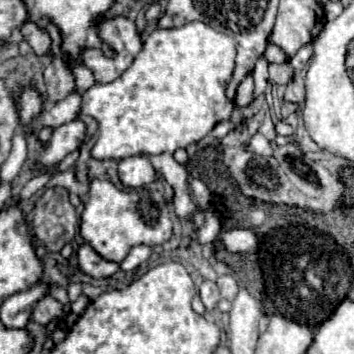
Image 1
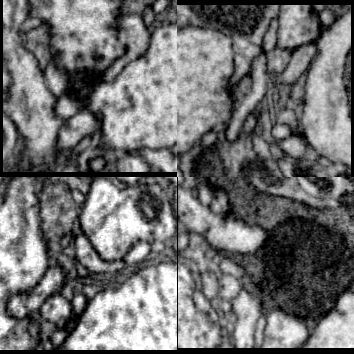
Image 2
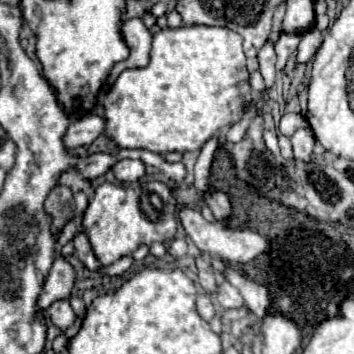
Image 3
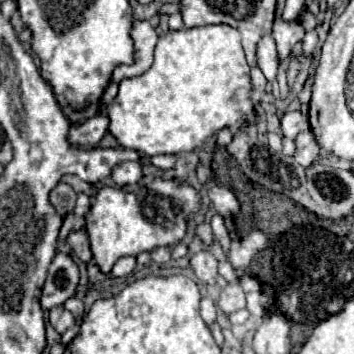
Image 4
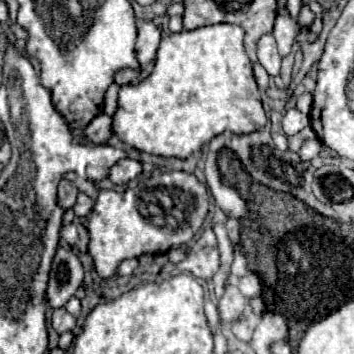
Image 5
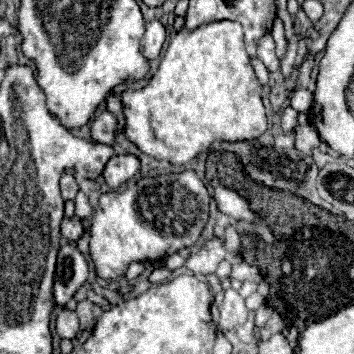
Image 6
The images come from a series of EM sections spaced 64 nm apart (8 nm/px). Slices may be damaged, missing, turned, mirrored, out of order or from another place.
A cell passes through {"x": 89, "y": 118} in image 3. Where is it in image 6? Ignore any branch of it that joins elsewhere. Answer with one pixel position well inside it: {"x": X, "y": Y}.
{"x": 103, "y": 131}

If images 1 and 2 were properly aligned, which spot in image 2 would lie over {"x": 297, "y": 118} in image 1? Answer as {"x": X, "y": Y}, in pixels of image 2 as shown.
{"x": 293, "y": 124}

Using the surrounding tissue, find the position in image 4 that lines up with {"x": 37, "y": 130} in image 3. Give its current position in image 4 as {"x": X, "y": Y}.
{"x": 37, "y": 128}

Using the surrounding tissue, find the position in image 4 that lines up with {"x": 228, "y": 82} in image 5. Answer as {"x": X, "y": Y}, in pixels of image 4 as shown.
{"x": 228, "y": 82}

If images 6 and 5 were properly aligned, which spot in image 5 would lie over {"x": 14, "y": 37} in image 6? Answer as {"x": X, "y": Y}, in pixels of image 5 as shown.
{"x": 13, "y": 37}

